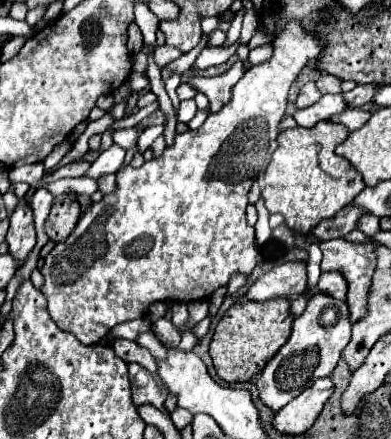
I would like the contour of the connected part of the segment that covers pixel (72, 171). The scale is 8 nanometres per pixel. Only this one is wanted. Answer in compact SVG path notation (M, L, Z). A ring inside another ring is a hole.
M79 161L72 162L68 165L65 165L57 169L54 173L50 175L44 175L43 181L45 183L54 182L61 178L76 178L84 175L84 172L90 168L91 164L89 162Z

